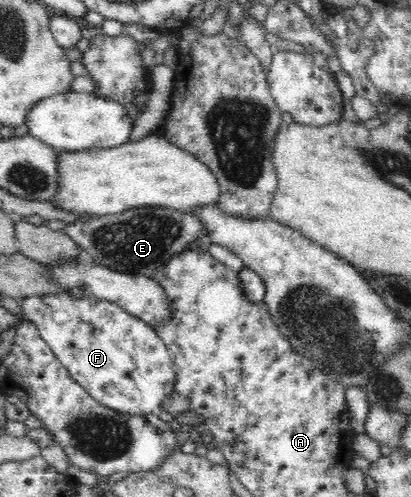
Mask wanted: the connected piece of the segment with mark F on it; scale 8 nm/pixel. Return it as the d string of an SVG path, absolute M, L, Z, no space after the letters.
M69 292L52 295L26 296L19 299L25 319L35 323L44 342L53 350L60 364L83 389L102 406L120 414L148 415L162 410L162 401L174 394L176 368L164 342L158 338L152 326L134 317L124 308L111 301L92 297L76 298Z

